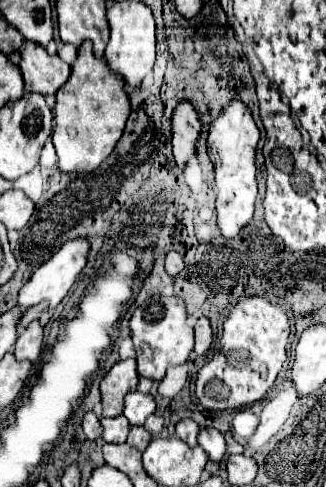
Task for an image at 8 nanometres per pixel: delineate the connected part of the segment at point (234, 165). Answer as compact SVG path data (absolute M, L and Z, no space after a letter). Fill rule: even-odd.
M231 98L221 114L211 122L207 146L209 158L215 166L217 176L217 224L225 238L237 238L239 230L253 218L253 206L257 198L257 180L255 180L255 146L259 142L259 128L253 122L251 110L239 98Z

